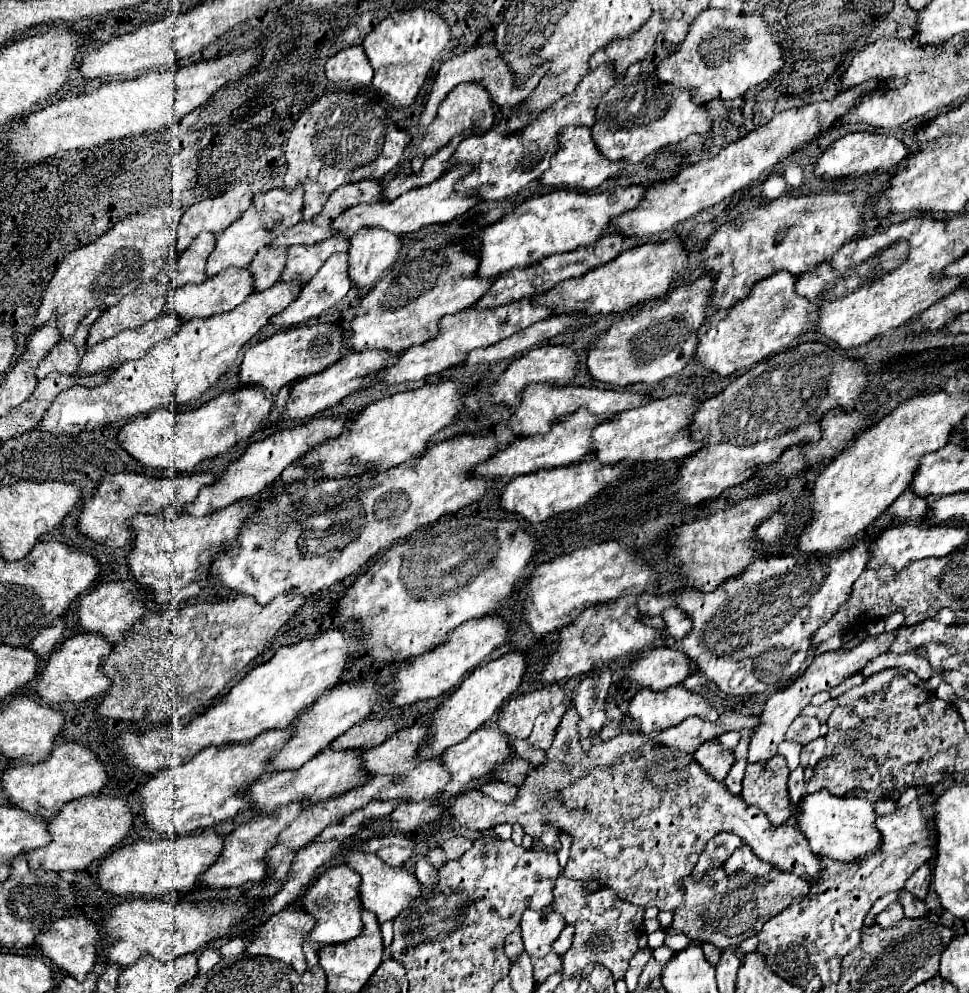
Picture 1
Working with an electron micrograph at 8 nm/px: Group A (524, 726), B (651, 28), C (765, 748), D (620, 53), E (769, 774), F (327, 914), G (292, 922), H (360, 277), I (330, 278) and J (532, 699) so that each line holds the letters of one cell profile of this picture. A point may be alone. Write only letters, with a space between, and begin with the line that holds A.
A J
B D
C
E
F
G
H
I

